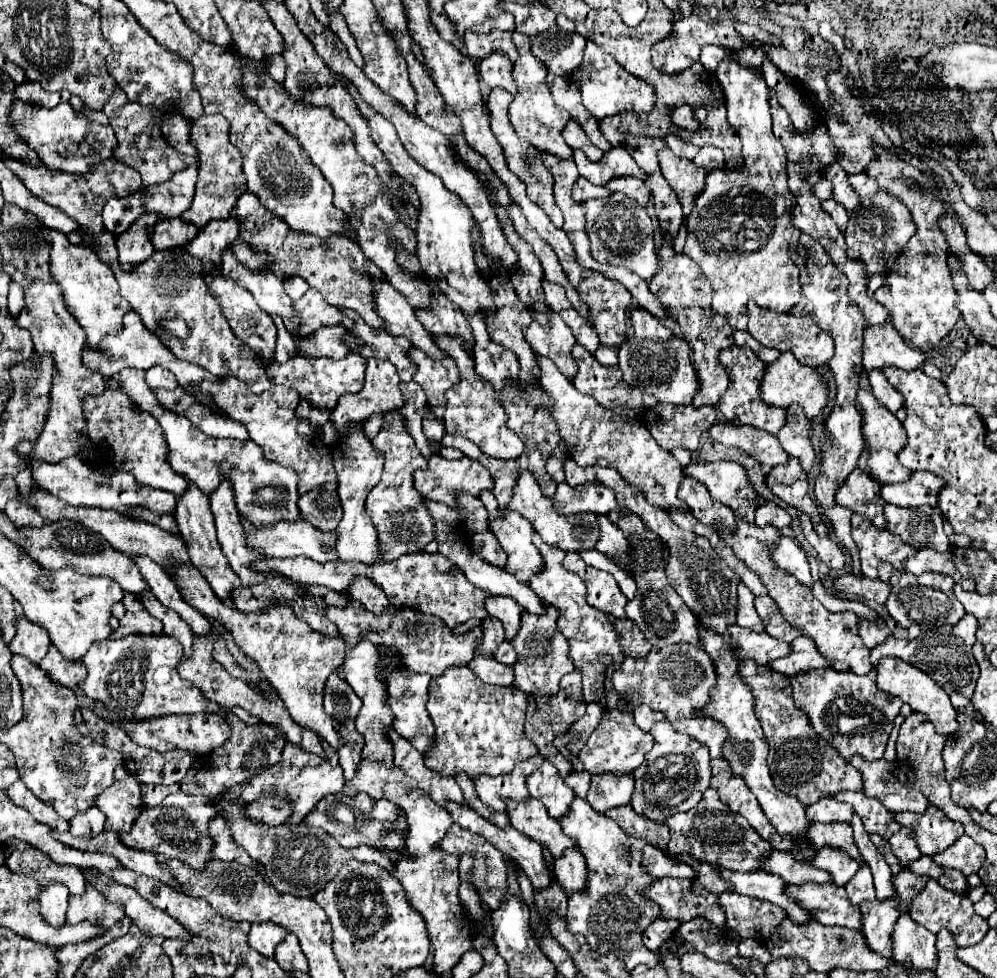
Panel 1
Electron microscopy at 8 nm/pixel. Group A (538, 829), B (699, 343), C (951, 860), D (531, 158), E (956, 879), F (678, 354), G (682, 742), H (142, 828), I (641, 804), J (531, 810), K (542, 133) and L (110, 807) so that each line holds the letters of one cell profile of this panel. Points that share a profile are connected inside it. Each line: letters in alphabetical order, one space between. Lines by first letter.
A J
B
C
D
E
F
G I
H
K
L

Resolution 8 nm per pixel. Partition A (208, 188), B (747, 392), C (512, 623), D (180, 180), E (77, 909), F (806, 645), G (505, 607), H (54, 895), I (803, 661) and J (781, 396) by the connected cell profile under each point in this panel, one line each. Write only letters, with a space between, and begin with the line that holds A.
A
B
C G
D
E
F I
H
J

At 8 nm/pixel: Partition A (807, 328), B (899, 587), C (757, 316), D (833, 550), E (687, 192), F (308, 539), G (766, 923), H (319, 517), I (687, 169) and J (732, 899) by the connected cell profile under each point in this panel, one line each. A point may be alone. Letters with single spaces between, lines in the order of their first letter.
A C
B
D
E I
F
G J
H

